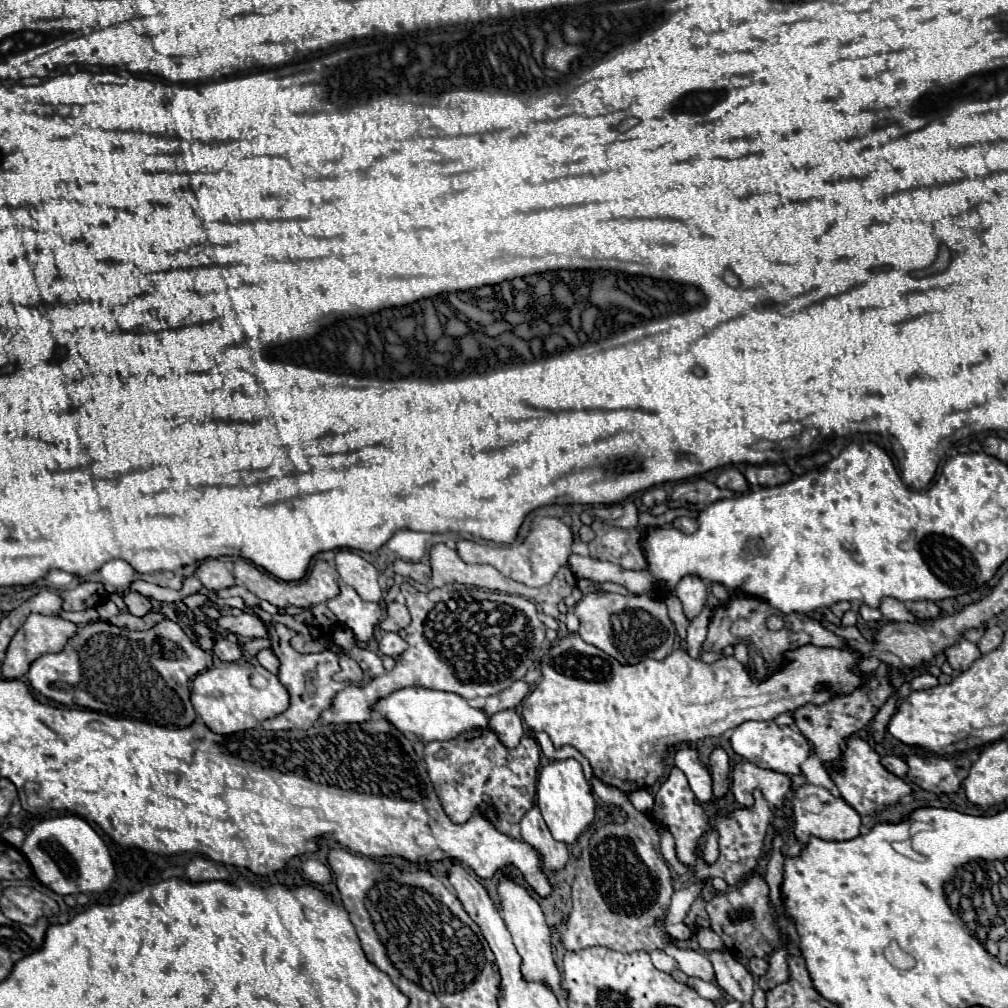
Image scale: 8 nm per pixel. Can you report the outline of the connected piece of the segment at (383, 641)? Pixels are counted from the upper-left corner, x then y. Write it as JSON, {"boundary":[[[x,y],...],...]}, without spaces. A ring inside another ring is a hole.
{"boundary":[[[382,632],[378,644],[380,644],[382,654],[392,656],[392,658],[398,658],[406,650],[406,642],[396,632]]]}

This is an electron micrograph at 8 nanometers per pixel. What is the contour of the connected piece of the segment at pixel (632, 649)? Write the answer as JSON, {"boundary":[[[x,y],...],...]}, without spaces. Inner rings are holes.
{"boundary":[[[604,590],[588,592],[574,608],[574,614],[580,618],[578,636],[620,664],[638,664],[644,658],[662,660],[674,650],[676,628],[668,618],[668,610],[662,598],[656,596],[636,596],[636,594],[614,594]]]}

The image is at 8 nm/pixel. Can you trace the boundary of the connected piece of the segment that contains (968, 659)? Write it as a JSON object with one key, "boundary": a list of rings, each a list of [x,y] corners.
{"boundary":[[[960,638],[956,644],[952,644],[950,648],[946,648],[944,654],[946,654],[948,664],[950,664],[956,672],[962,672],[962,670],[970,668],[970,664],[980,656],[980,650],[978,650],[976,644]]]}

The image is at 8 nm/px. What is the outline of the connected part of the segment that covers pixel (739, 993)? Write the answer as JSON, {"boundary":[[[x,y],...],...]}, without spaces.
{"boundary":[[[708,952],[706,954],[716,970],[718,986],[738,1002],[750,1002],[754,994],[754,978],[752,974],[732,958],[730,952]]]}

